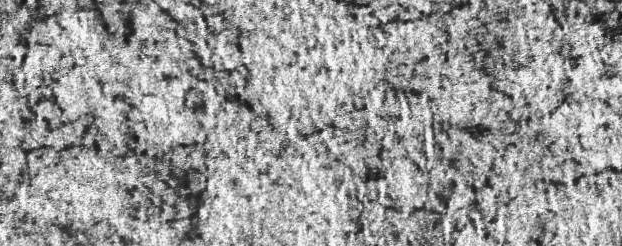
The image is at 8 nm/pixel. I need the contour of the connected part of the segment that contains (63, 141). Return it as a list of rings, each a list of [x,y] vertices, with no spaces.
[[[62,123],[58,125],[56,129],[52,129],[48,135],[46,135],[46,145],[60,151],[60,149],[66,149],[70,145],[70,123]]]

